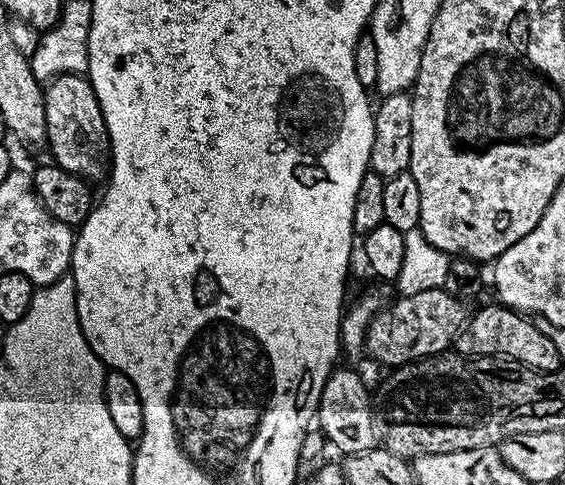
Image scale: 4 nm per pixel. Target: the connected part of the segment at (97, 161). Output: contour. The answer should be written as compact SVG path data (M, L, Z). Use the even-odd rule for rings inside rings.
M66 73L54 77L44 86L45 118L47 119L47 149L53 152L55 164L89 183L104 182L107 166L111 161L109 152L109 132L99 107L93 85L88 76L80 73Z

